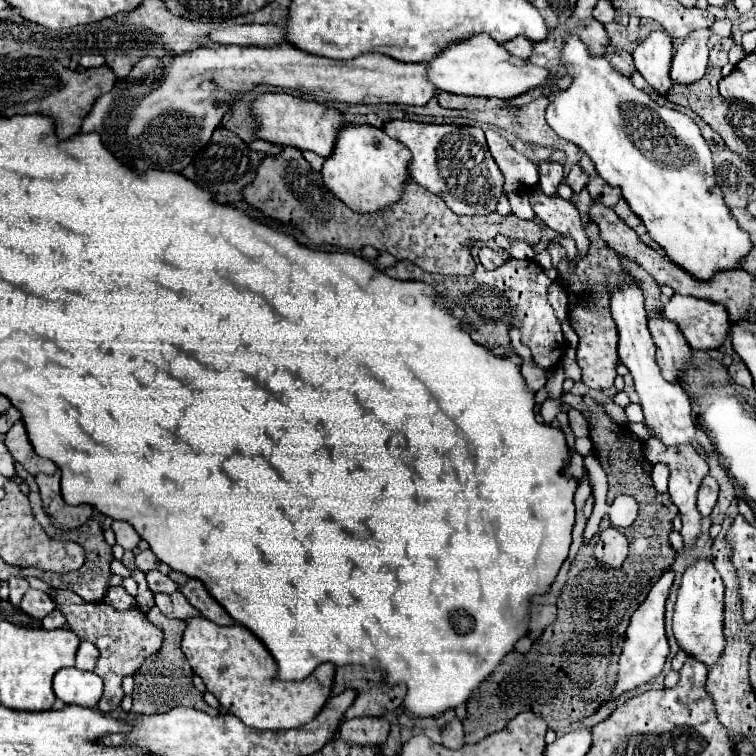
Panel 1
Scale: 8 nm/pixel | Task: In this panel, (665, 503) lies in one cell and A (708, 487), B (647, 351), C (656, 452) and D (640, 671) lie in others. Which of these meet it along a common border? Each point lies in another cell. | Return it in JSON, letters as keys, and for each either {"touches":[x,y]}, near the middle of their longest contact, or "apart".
{"A":"apart","B":{"touches":[636,434]},"C":{"touches":[645,454]},"D":{"touches":[626,630]}}

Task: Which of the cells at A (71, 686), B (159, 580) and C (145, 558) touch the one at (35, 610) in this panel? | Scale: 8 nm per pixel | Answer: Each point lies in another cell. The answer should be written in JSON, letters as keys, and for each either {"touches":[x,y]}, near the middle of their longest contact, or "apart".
{"A":"apart","B":"apart","C":"apart"}

